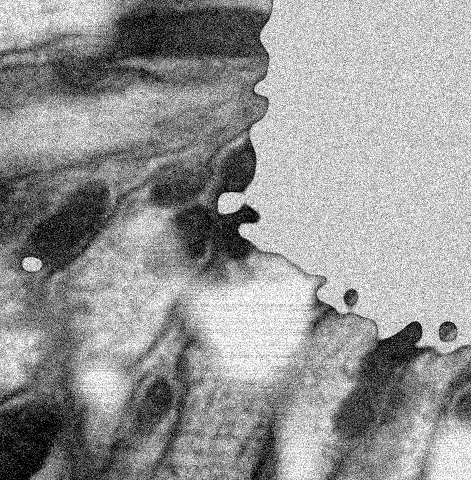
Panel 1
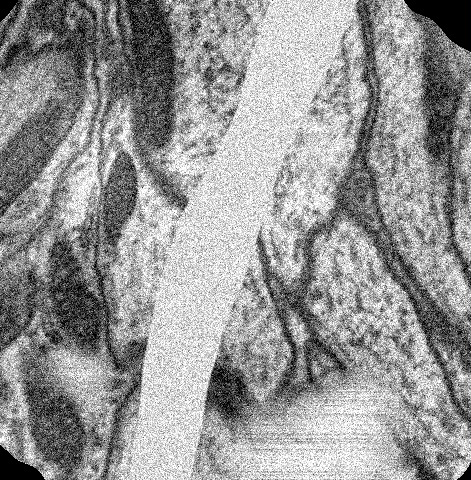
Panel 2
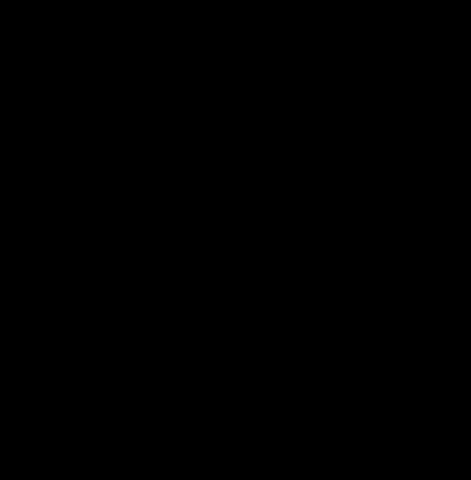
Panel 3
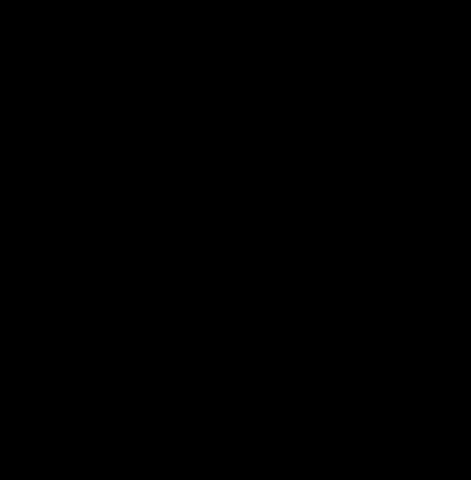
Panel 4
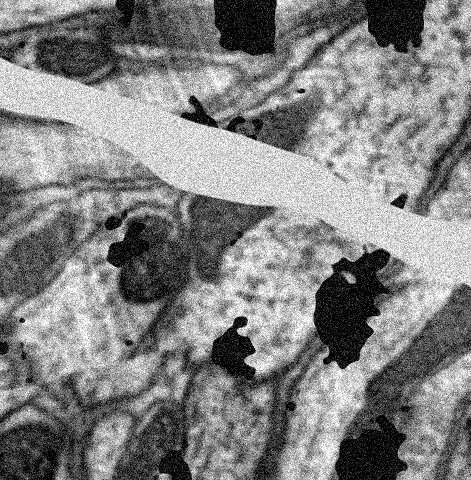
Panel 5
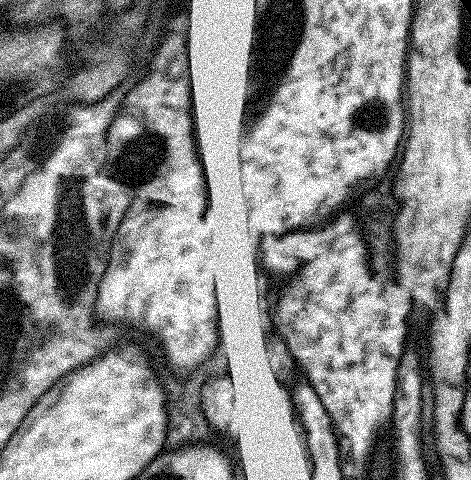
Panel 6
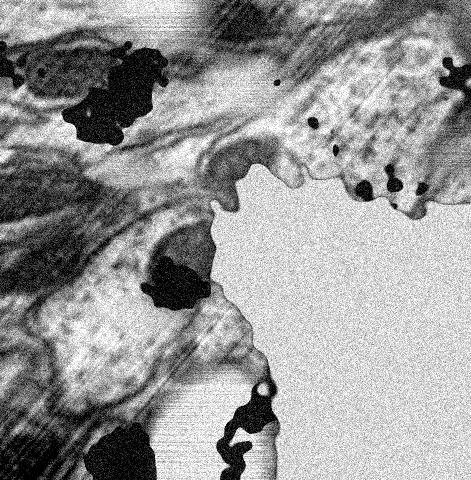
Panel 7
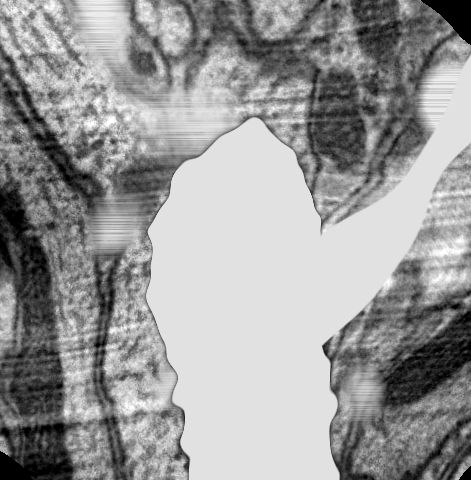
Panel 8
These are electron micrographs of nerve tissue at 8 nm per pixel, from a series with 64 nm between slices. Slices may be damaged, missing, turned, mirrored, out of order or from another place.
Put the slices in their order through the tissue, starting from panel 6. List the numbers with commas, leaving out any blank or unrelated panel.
6, 2, 8, 1, 5, 7

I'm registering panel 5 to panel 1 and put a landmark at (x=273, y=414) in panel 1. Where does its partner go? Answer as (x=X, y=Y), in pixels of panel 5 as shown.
(x=280, y=444)

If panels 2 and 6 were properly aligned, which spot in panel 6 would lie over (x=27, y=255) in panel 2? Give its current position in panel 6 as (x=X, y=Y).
(x=33, y=209)

